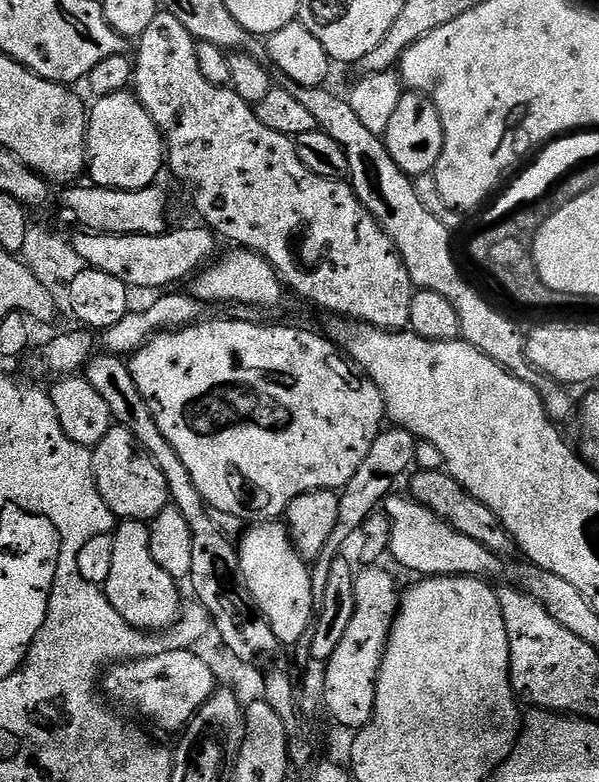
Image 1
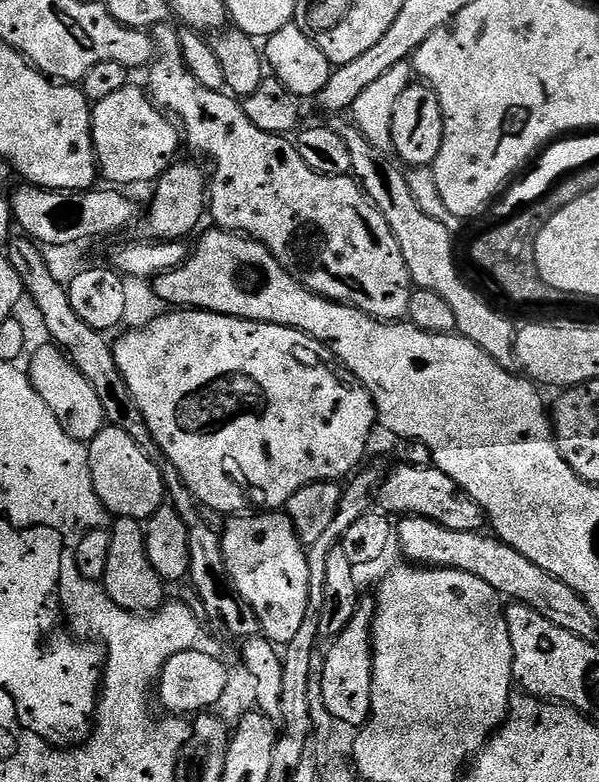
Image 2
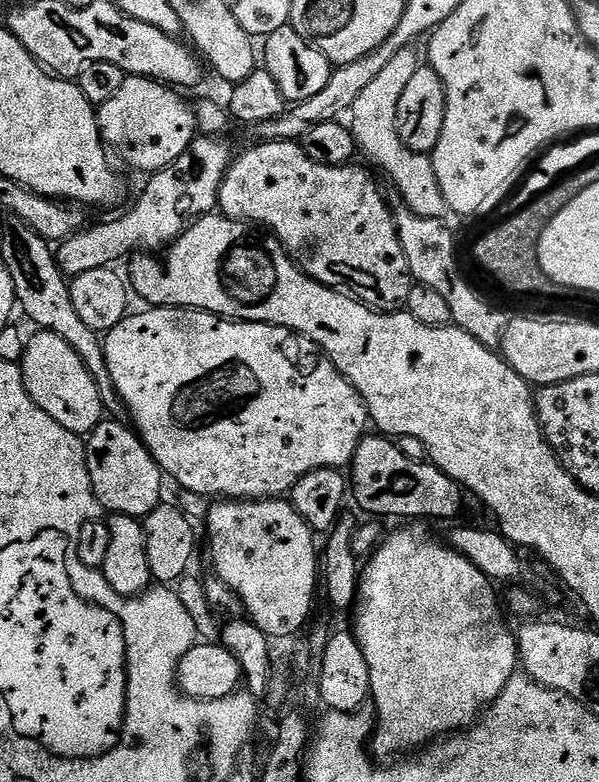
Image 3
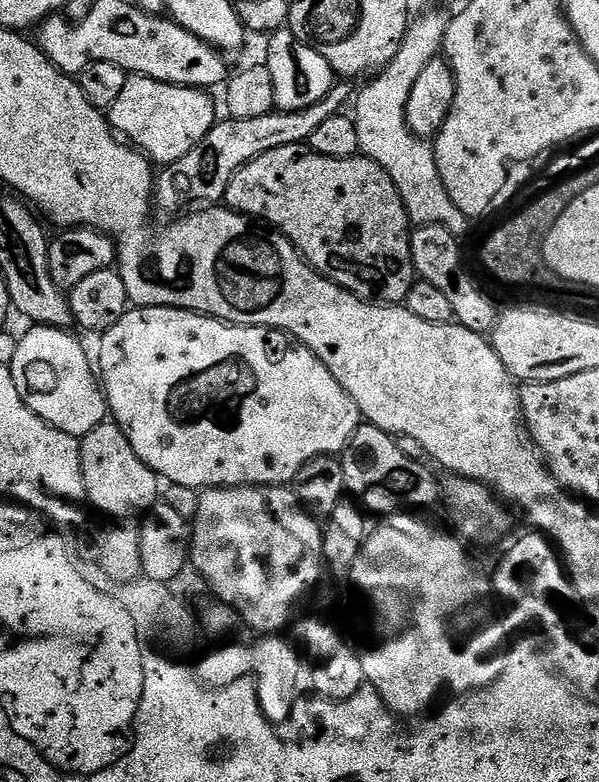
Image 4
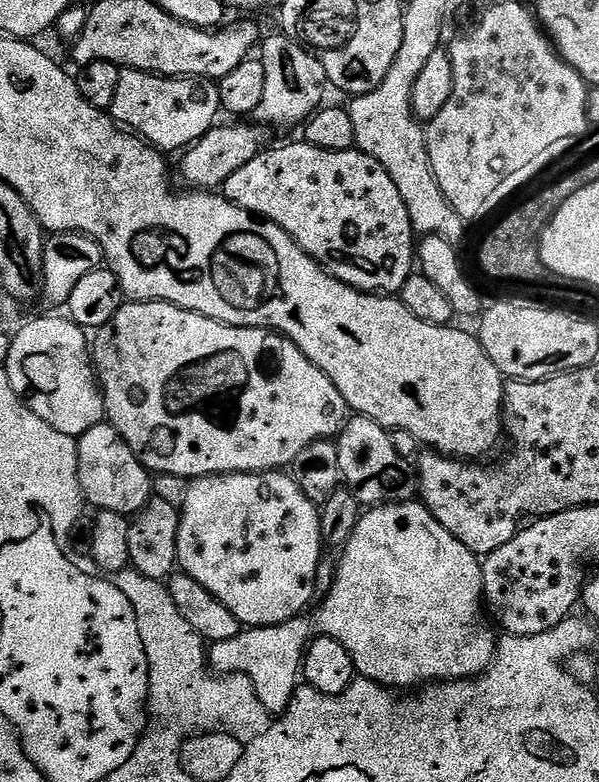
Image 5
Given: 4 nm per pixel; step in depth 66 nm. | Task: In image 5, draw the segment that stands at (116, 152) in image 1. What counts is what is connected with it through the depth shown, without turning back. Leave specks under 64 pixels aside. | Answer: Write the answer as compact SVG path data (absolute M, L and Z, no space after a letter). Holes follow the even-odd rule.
M133 68L121 71L110 109L110 115L117 124L168 154L175 148L187 149L201 140L217 123L216 115L221 115L221 112L217 81L194 76L158 76L154 72Z

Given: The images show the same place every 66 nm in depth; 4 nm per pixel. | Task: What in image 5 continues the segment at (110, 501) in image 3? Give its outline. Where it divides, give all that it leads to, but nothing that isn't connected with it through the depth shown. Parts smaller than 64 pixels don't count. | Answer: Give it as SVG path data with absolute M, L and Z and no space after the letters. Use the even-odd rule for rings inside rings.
M105 422L86 430L76 441L78 446L78 482L89 505L102 512L133 517L153 499L152 480L144 463L126 446L122 434Z

